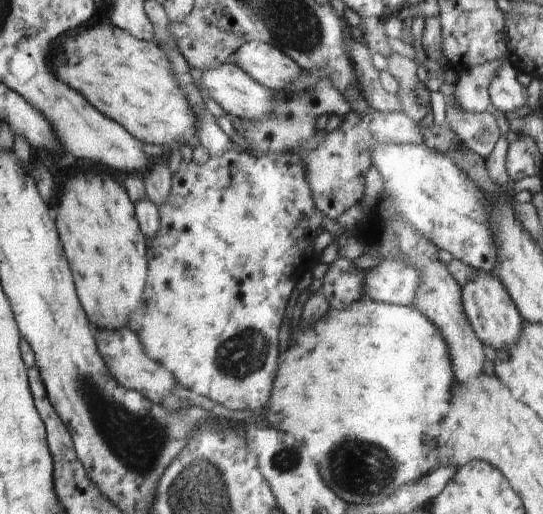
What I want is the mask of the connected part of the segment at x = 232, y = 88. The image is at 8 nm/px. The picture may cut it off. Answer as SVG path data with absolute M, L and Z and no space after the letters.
M223 63L218 67L203 69L201 88L207 96L217 102L227 114L240 119L257 119L272 113L276 107L274 92L255 82L246 72L235 64Z

